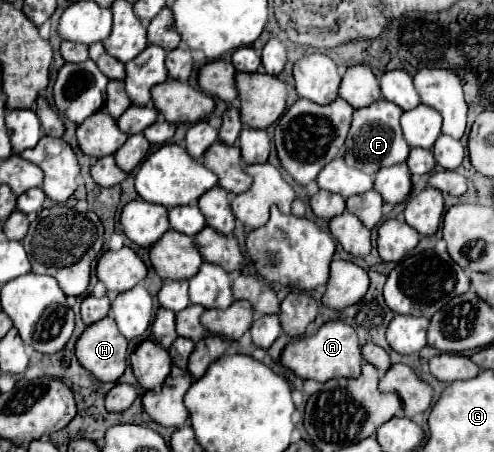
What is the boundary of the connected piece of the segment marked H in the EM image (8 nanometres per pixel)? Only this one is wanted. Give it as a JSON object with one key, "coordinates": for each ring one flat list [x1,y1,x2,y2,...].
{"coordinates":[[111,316,87,326,75,342,79,364,101,382,117,382,127,364,127,340]]}

